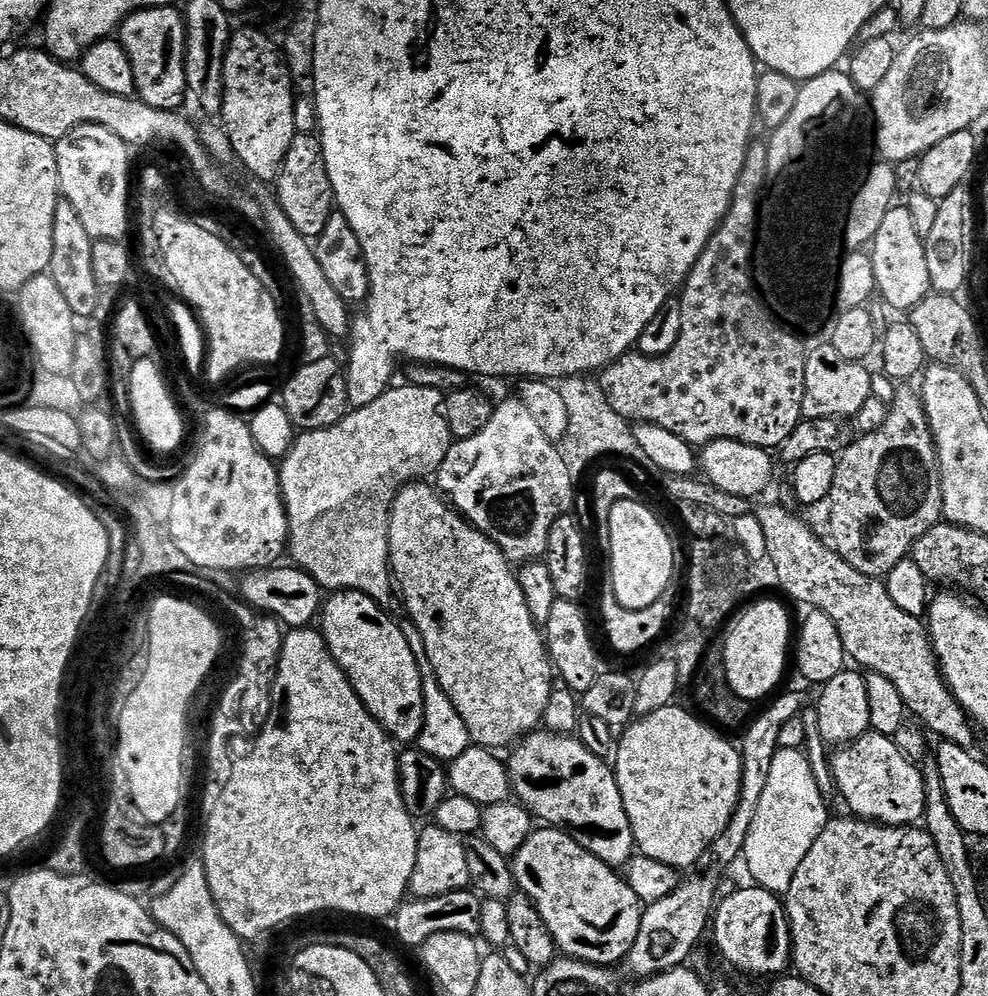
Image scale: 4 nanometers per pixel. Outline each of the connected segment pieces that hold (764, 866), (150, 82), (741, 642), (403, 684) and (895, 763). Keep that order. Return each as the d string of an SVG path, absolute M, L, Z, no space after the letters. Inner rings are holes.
M781 748L774 754L774 763L770 765L770 779L766 782L766 791L758 805L758 814L750 822L750 834L746 834L746 846L742 864L748 867L759 887L777 894L790 890L790 882L802 866L802 858L810 854L810 846L818 839L818 834L828 825L830 804L824 800L818 790L814 771L807 755L801 750Z
M179 7L170 8L141 8L138 12L131 12L124 19L118 29L118 39L124 49L130 54L134 66L136 79L136 96L146 106L154 106L158 110L174 112L183 109L184 100L188 96L188 83L186 82L186 26L184 13Z
M760 600L753 608L746 609L726 635L724 657L730 686L742 699L759 702L763 696L771 697L781 687L784 663L790 660L787 610L776 600Z
M361 592L329 595L322 604L322 620L323 616L322 631L330 654L348 676L369 714L401 745L419 741L424 721L422 674L418 674L418 662L414 662L399 623Z
M874 731L859 736L853 744L843 745L840 752L831 757L832 774L836 780L839 799L848 803L847 811L862 820L873 820L875 824L893 826L916 826L923 821L926 806L926 786L924 773L917 765L912 764L898 750L895 739L883 736Z

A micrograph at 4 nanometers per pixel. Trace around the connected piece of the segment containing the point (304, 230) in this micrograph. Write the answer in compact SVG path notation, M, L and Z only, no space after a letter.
M298 134L286 150L286 162L274 181L274 191L286 218L298 230L298 234L315 238L326 230L334 211L334 197L330 186L330 174L326 170L326 154L316 134Z

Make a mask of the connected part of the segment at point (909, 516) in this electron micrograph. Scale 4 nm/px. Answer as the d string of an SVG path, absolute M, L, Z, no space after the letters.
M897 387L896 397L886 414L886 422L882 422L878 430L857 435L850 447L839 453L834 470L834 486L826 501L827 508L828 528L832 531L831 547L846 562L850 562L854 570L862 570L862 574L877 578L888 576L900 560L909 559L918 538L941 523L944 507L940 463L926 410L915 387Z

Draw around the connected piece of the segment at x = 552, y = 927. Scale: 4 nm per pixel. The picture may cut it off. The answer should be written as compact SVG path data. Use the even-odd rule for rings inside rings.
M551 826L537 827L510 863L517 889L530 897L565 957L605 966L627 957L638 938L642 905L617 869L594 858L568 832Z

